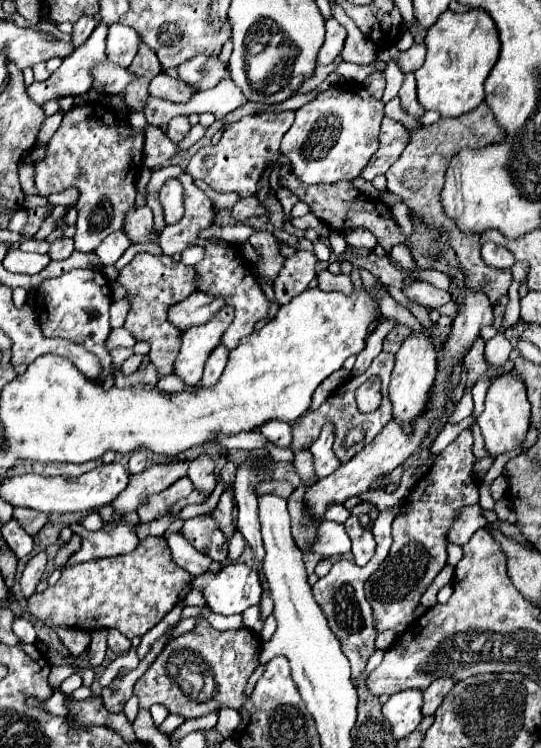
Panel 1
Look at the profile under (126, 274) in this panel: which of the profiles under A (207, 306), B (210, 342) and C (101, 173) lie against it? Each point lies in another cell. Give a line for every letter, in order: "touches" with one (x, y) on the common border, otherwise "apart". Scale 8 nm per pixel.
A: touches (171, 307)
B: touches (177, 354)
C: apart

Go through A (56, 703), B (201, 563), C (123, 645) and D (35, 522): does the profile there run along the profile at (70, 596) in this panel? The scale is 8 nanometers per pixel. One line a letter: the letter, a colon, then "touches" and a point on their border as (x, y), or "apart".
A: apart
B: touches (175, 562)
C: touches (120, 632)
D: apart

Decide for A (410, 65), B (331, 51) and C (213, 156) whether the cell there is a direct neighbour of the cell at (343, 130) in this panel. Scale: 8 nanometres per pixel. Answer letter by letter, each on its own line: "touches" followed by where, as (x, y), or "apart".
A: apart
B: apart
C: touches (286, 132)

